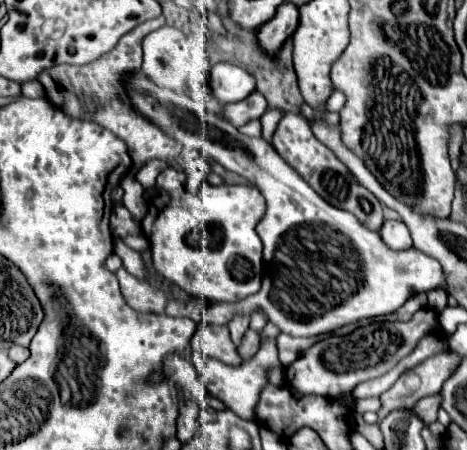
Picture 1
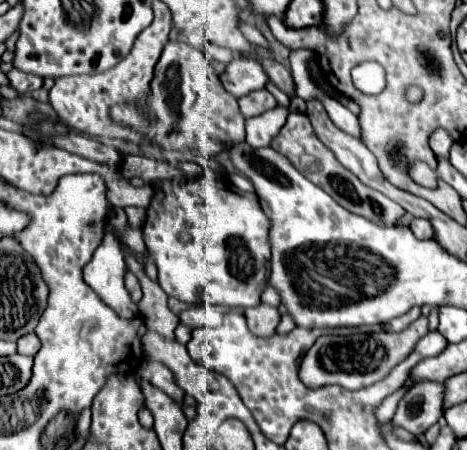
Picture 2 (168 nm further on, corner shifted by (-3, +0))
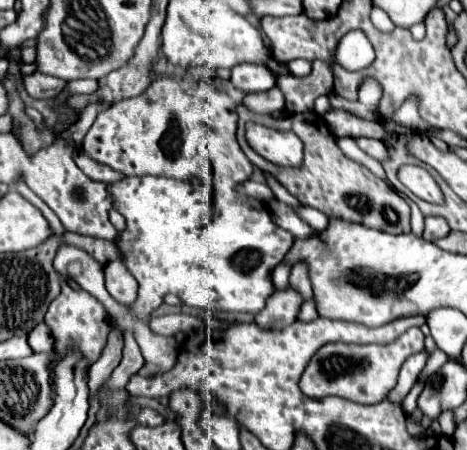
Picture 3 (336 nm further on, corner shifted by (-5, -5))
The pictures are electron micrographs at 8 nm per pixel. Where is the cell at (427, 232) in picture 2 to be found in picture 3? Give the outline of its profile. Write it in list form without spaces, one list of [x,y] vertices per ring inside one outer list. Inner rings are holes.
[[[435,215],[425,217],[425,231],[423,231],[423,239],[425,239],[425,241],[441,239],[441,237],[445,237],[449,231],[451,231],[451,229],[449,229],[449,225],[447,225],[447,221],[445,221],[443,217],[435,217]]]

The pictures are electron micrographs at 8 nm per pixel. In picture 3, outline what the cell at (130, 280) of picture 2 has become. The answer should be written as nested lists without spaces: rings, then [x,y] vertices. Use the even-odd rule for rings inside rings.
[[[117,257],[105,265],[105,287],[109,295],[121,305],[133,305],[137,299],[135,277],[123,265],[123,259]]]

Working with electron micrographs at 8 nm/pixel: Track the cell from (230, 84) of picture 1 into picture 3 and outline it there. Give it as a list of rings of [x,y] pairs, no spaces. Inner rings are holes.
[[[241,63],[231,69],[231,83],[245,93],[267,91],[275,87],[275,75],[265,65]]]

